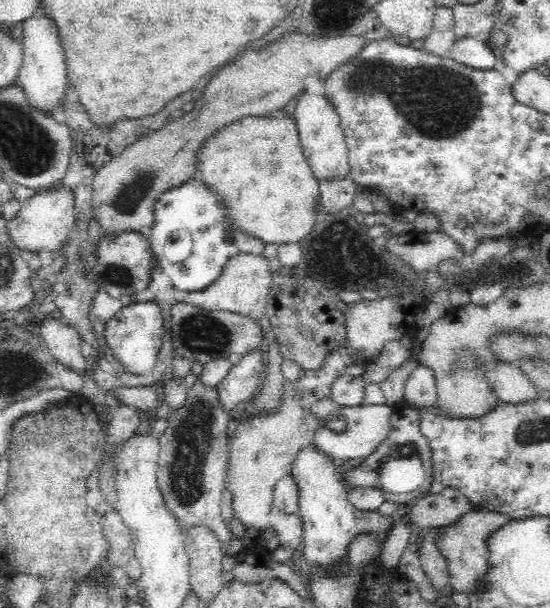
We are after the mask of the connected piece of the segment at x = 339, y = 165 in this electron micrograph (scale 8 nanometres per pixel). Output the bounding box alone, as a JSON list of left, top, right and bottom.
[294,92,348,181]

